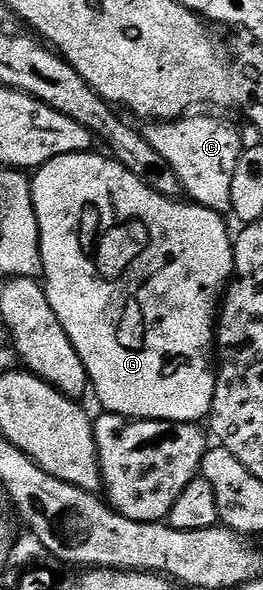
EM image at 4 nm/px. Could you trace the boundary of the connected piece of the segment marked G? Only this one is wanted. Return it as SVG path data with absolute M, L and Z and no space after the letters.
M91 151L69 153L53 157L53 161L44 163L34 172L31 179L33 189L33 205L39 222L39 244L43 258L42 282L49 297L49 305L53 305L53 313L57 313L57 321L65 329L69 341L73 341L73 349L81 357L87 370L93 395L99 398L104 412L112 415L123 415L126 419L160 419L166 423L199 423L206 420L211 413L211 402L215 396L215 377L217 363L213 356L217 351L217 312L221 307L221 296L230 284L235 270L235 248L233 231L227 228L222 214L200 203L166 199L161 193L149 189L129 169L125 169L106 154L95 155Z

